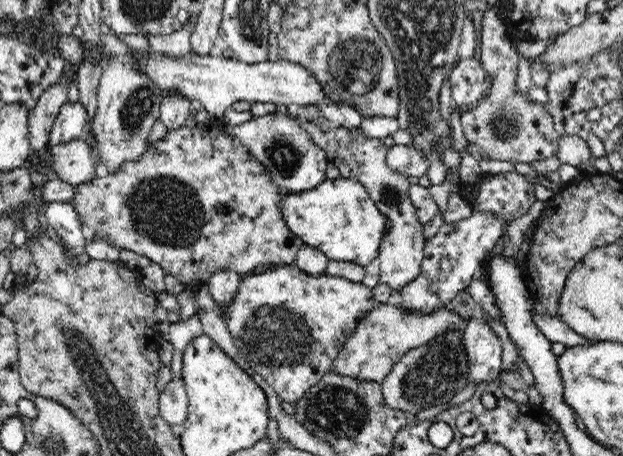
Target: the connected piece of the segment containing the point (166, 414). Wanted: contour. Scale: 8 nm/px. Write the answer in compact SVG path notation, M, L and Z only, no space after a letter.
M183 376L174 377L165 384L160 391L159 412L175 431L180 427L188 414L189 396L185 388Z

